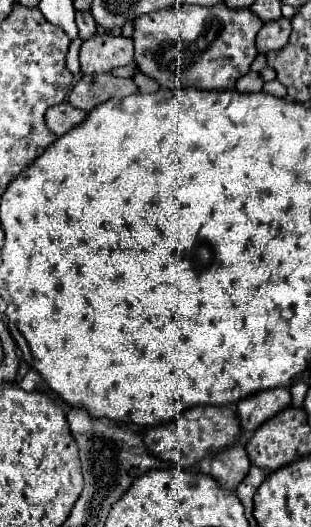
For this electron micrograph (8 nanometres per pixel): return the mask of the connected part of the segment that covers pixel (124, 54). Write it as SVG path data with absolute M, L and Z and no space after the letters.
M93 36L91 40L85 40L81 46L81 74L99 74L99 72L111 72L119 66L133 64L133 40L125 36Z

